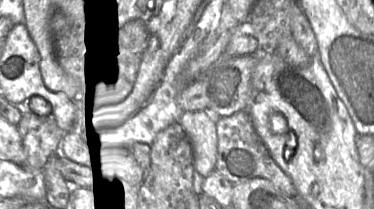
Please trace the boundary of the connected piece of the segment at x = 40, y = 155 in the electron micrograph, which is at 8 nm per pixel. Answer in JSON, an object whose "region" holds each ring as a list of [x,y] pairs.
{"region":[[[26,110],[17,125],[26,152],[23,165],[31,169],[43,169],[47,160],[57,153],[60,141],[65,131],[60,128],[54,117],[39,116]]]}

